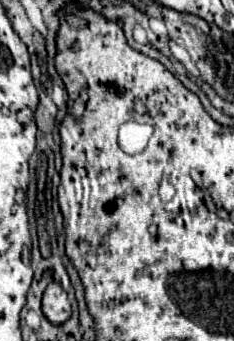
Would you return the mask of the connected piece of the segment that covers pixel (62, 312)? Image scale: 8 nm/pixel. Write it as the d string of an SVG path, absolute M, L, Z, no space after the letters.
M49 283L43 293L43 313L53 325L61 325L71 317L71 305L67 293L59 283Z

